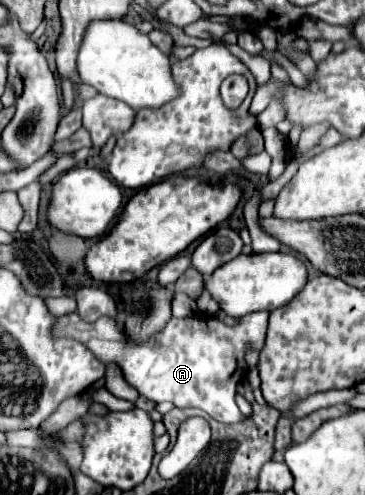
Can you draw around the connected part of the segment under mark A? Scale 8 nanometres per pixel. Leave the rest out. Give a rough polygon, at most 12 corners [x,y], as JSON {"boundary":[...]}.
{"boundary":[[77,312],[53,336],[81,340],[153,402],[223,424],[265,342],[269,312],[227,326],[171,318],[139,344],[113,318]]}

